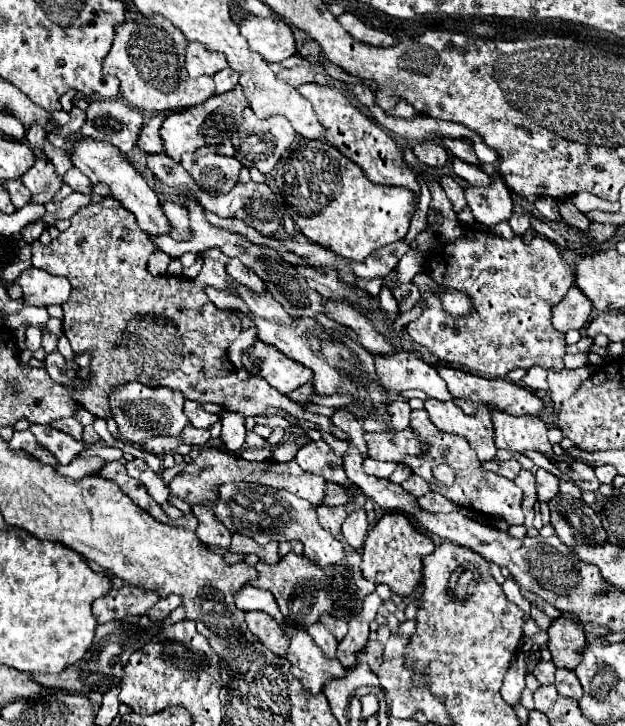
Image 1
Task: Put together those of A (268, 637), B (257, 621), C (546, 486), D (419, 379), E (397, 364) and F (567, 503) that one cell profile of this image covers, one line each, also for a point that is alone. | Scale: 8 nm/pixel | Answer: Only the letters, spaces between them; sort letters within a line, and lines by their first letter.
A B
C
D E
F

